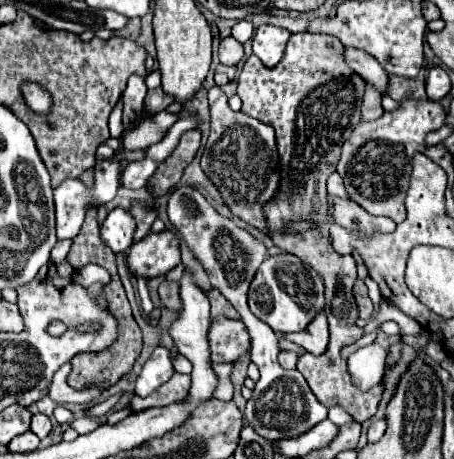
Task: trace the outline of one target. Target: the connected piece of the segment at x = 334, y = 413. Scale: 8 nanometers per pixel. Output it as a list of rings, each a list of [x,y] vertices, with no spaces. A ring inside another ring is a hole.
[[[329,408],[329,416],[327,416],[333,424],[337,424],[337,426],[341,426],[341,424],[347,424],[347,422],[351,422],[353,418],[345,412],[345,410],[341,410],[341,408]]]

